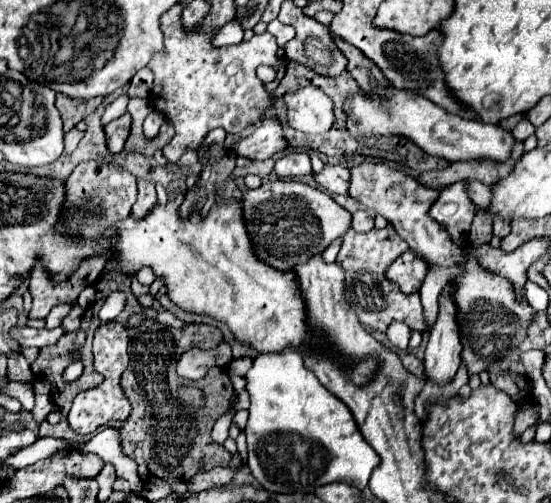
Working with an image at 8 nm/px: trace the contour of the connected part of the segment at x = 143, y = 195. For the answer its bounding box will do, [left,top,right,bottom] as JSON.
[133,180,157,218]

